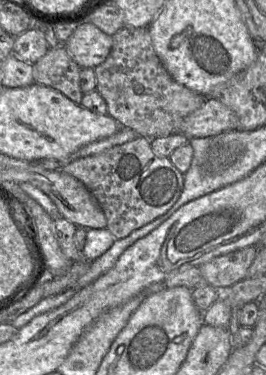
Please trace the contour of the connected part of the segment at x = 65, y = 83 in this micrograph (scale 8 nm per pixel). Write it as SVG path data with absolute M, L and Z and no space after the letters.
M65 47L50 48L45 56L33 64L35 83L48 86L81 105L81 67L72 59Z

